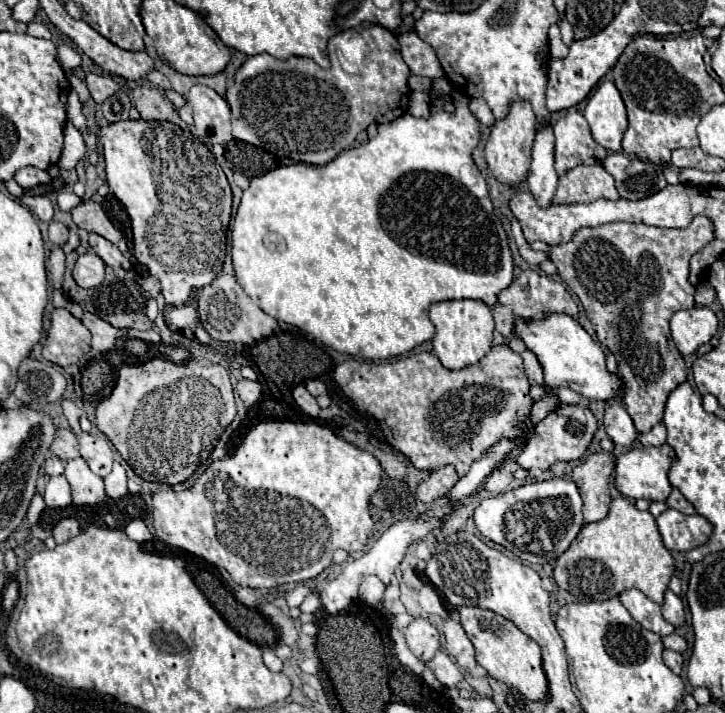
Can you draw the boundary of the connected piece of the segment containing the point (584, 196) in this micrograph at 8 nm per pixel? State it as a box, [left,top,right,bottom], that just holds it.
[553,164,619,204]

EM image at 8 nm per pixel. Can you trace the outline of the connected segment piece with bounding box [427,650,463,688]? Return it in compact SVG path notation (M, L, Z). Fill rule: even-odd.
M441 650L427 662L427 668L431 668L433 674L435 674L435 678L437 678L443 686L447 686L447 688L457 686L457 682L463 678L459 666L457 666L445 652L441 652Z

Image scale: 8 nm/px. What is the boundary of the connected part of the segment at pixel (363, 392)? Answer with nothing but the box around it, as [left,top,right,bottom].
[333,344,533,478]

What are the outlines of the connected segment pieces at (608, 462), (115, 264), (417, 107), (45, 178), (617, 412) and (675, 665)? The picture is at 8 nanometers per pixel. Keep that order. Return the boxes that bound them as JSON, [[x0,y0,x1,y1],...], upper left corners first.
[[571,454,615,524],[89,234,131,270],[407,92,431,118],[15,168,51,188],[603,404,637,446],[663,650,683,674]]

